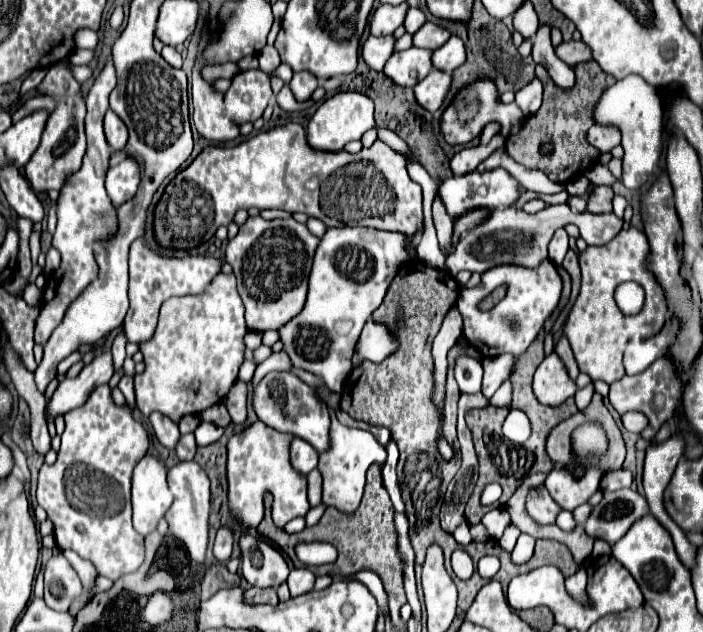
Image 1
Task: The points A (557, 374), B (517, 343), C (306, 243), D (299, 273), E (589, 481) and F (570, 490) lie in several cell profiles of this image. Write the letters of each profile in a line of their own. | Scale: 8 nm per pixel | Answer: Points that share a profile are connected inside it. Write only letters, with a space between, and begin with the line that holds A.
A
B
C D
E F

